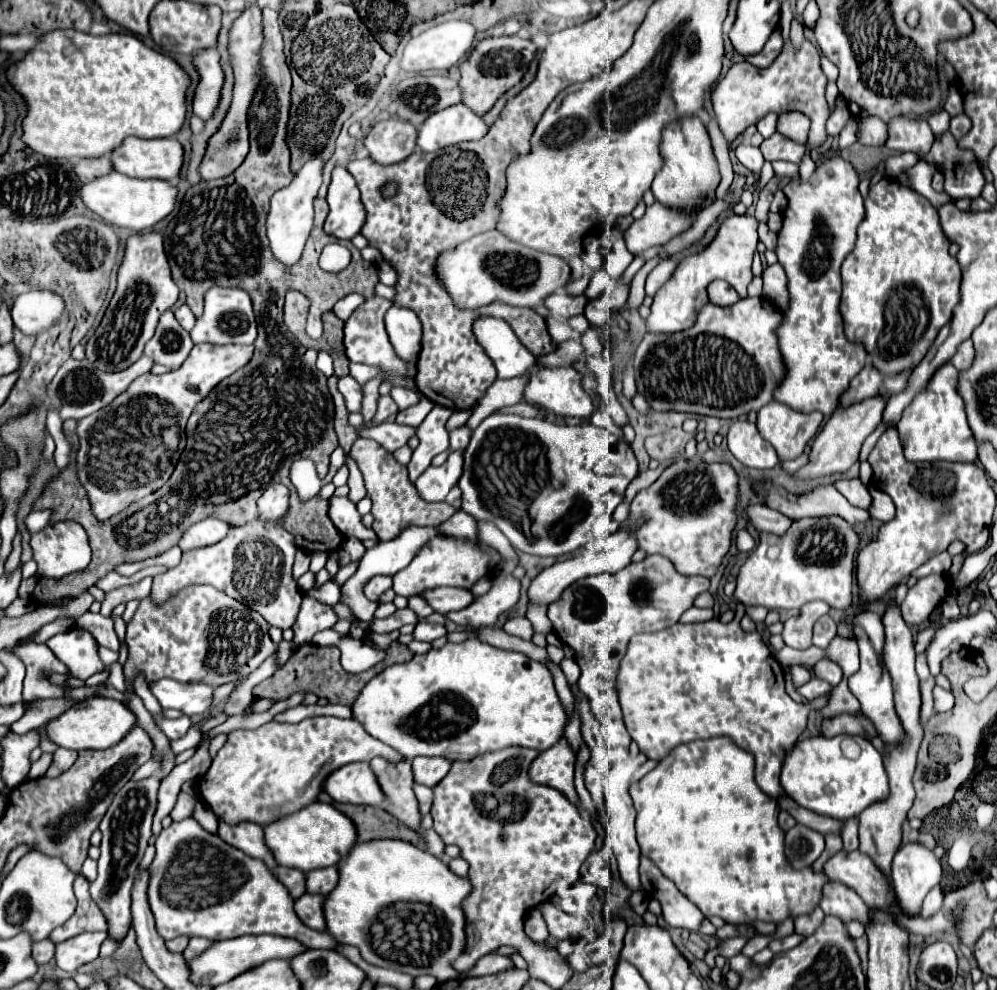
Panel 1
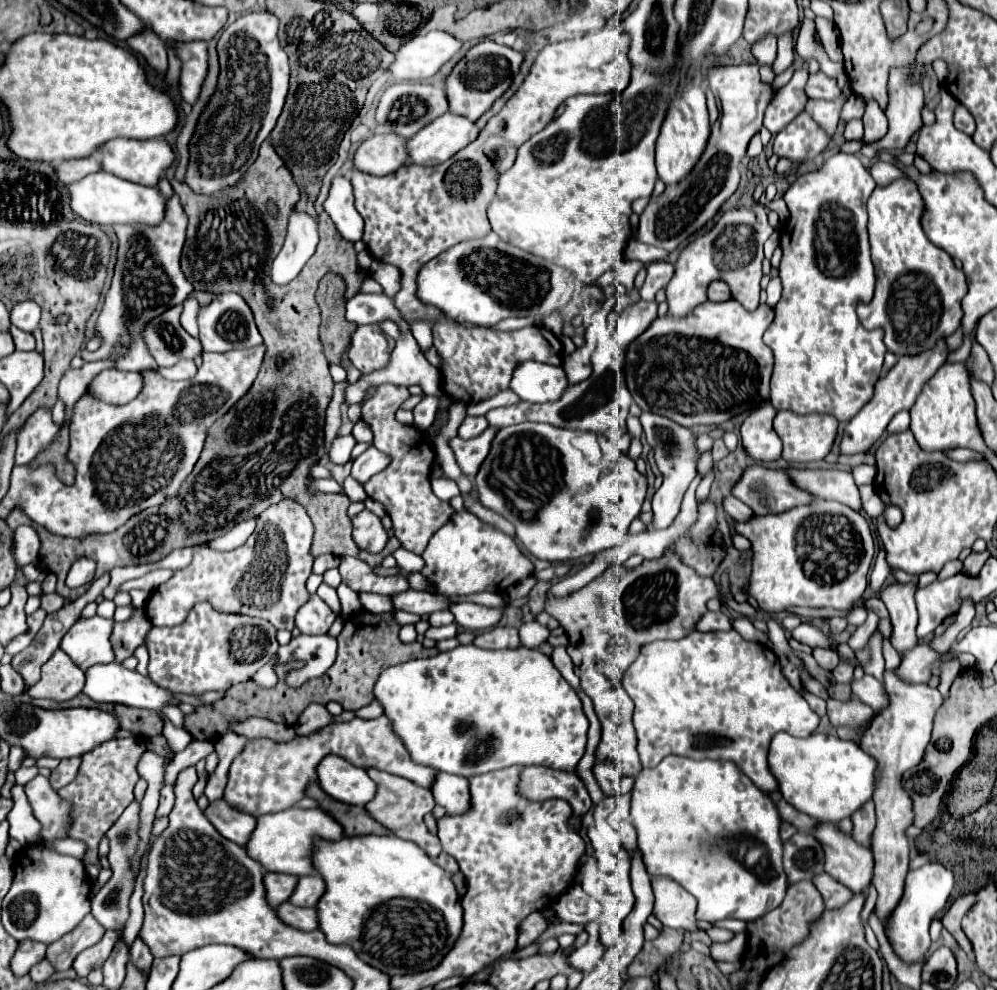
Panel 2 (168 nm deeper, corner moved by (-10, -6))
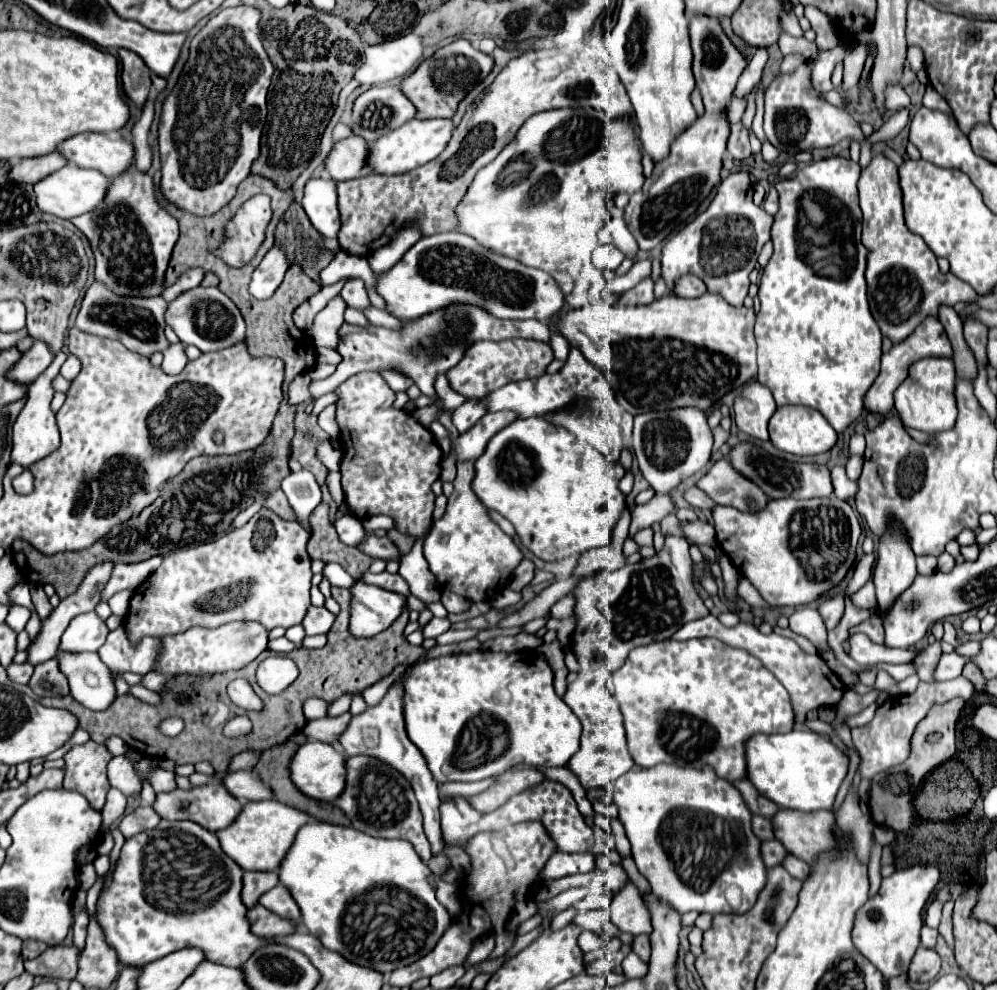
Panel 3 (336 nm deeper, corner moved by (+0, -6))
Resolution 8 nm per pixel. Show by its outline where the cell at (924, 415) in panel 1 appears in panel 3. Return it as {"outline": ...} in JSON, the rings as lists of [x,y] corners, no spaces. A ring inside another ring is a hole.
{"outline":[[[922,359],[920,363],[914,363],[910,367],[908,379],[900,385],[900,389],[896,389],[894,407],[902,423],[910,429],[918,429],[930,435],[950,431],[958,417],[954,389],[956,389],[956,375],[952,359]]]}

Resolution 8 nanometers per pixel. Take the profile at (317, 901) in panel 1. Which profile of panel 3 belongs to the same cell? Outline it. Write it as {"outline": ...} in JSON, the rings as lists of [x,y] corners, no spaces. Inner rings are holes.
{"outline":[[[256,905],[248,911],[248,921],[250,921],[252,933],[266,937],[266,939],[286,937],[286,935],[292,935],[298,929],[296,921],[284,919],[284,917],[272,913],[270,909],[262,907],[262,905]]]}

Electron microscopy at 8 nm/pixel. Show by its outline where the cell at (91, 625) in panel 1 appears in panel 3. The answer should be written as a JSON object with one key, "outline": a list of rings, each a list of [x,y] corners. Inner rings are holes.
{"outline":[[[122,623],[118,629],[108,633],[106,643],[98,649],[100,659],[112,667],[114,673],[140,673],[146,675],[152,671],[152,661],[156,657],[158,639],[144,637],[136,645],[130,641],[126,625]]]}

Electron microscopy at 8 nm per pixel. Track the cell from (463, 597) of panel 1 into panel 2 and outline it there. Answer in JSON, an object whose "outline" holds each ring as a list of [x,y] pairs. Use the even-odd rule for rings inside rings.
{"outline":[[[408,589],[404,593],[392,595],[392,605],[394,611],[408,611],[408,613],[418,613],[418,615],[430,615],[440,609],[448,609],[450,601],[442,595],[432,595],[426,591],[414,591]]]}

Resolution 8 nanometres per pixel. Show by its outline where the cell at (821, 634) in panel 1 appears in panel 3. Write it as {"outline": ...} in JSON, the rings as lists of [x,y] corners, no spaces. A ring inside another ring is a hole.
{"outline":[[[836,595],[836,597],[828,599],[828,601],[824,601],[818,607],[818,611],[820,611],[820,615],[822,615],[824,623],[826,623],[826,629],[834,629],[840,623],[842,615],[844,615],[844,597]]]}

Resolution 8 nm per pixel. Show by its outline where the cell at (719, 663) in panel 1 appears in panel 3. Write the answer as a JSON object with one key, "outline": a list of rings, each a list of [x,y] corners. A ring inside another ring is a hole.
{"outline":[[[718,639],[656,641],[630,651],[624,667],[612,673],[612,695],[624,718],[628,753],[640,767],[674,763],[680,767],[712,765],[730,783],[746,777],[746,741],[756,733],[788,733],[794,729],[790,695],[780,681],[744,649],[730,647]]]}

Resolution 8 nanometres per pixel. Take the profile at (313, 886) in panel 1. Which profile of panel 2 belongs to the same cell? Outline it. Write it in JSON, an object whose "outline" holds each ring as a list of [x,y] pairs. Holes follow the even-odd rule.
{"outline":[[[306,875],[298,879],[298,887],[290,895],[288,903],[296,907],[314,907],[324,893],[324,881],[320,875]]]}

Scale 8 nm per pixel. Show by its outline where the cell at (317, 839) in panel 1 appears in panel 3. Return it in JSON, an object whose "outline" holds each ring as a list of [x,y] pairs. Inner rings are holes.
{"outline":[[[250,801],[242,807],[236,821],[218,831],[222,851],[234,859],[244,871],[276,871],[294,843],[294,837],[302,825],[310,821],[310,815],[280,801]]]}

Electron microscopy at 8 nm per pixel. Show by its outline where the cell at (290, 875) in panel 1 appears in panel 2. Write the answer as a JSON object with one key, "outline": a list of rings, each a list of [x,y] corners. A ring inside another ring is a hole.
{"outline":[[[264,873],[264,887],[266,887],[266,901],[272,907],[278,907],[280,903],[288,901],[294,887],[298,883],[298,877],[284,875],[284,873]]]}

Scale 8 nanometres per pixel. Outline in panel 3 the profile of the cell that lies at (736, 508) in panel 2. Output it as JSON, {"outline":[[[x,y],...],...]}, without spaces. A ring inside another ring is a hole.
{"outline":[[[698,487],[688,489],[688,491],[684,493],[684,497],[686,497],[686,501],[688,501],[692,507],[698,507],[698,509],[708,509],[708,511],[712,511],[712,509],[716,507],[714,499],[710,499],[710,497],[708,497],[704,491],[700,491]]]}

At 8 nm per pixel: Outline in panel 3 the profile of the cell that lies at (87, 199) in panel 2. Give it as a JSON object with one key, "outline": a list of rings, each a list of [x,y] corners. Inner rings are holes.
{"outline":[[[70,165],[70,167],[62,167],[54,175],[48,175],[40,183],[36,183],[34,193],[36,193],[38,207],[44,213],[50,213],[60,219],[74,219],[78,215],[94,211],[106,199],[108,187],[110,187],[110,179],[106,175],[102,175],[100,171]]]}

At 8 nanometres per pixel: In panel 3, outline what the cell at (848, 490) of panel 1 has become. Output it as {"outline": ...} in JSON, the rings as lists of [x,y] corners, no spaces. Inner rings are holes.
{"outline":[[[740,443],[730,453],[732,465],[748,479],[758,483],[770,499],[780,497],[796,497],[796,499],[814,499],[814,497],[830,497],[834,493],[830,469],[826,465],[810,465],[810,463],[790,463],[784,459],[776,459],[762,451],[752,443]]]}

